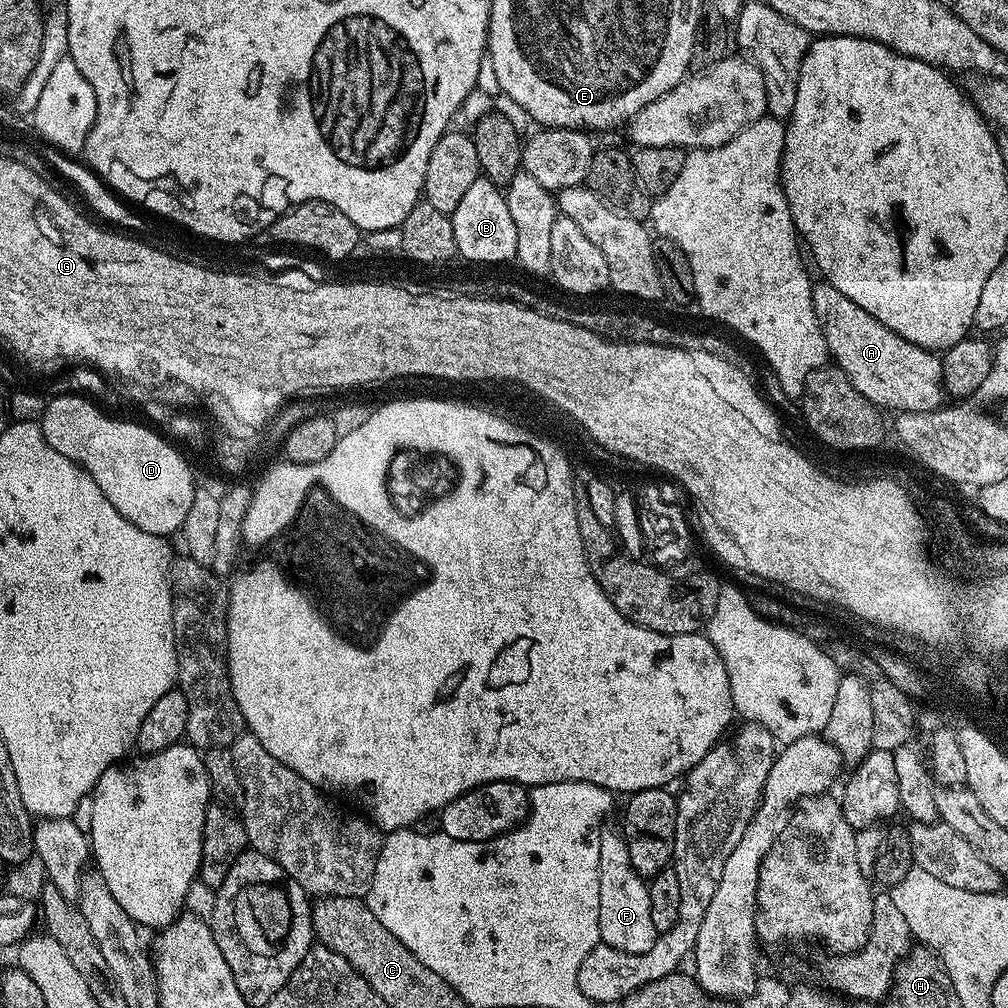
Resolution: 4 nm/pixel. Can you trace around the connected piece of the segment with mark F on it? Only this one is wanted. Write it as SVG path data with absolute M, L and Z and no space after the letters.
M601 831L600 853L598 854L598 926L603 943L609 944L614 950L622 950L626 954L642 954L654 946L657 930L650 918L650 894L645 877L639 876L630 862L628 841L619 831Z

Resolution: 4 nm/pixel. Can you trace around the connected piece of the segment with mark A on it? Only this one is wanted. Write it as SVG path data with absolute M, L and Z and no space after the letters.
M820 282L812 289L814 298L814 314L818 314L818 322L824 331L828 355L834 361L835 367L841 368L850 378L854 390L862 394L877 408L898 412L935 412L945 403L944 394L946 387L944 375L940 365L941 357L935 352L930 352L922 346L914 346L914 342L906 342L890 326L882 326L874 314L866 314L858 302L850 302L842 290L834 290L834 286L827 282Z

